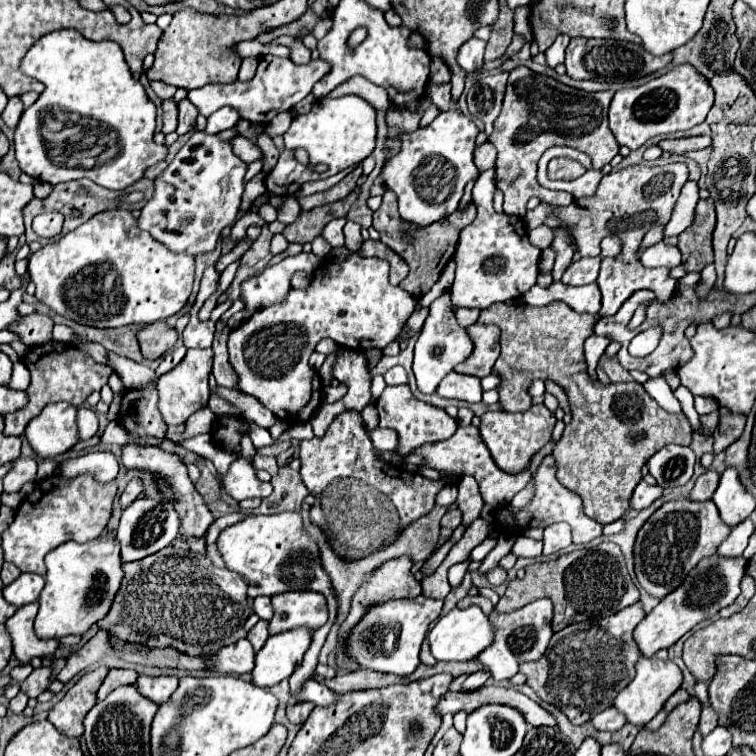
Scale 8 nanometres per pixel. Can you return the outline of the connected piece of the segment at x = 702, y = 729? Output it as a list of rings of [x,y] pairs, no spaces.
[[[704,706],[704,708],[702,708],[702,716],[700,716],[700,724],[698,724],[698,732],[700,732],[702,736],[710,734],[710,732],[716,728],[716,720],[718,720],[716,712],[714,712],[710,706]]]

